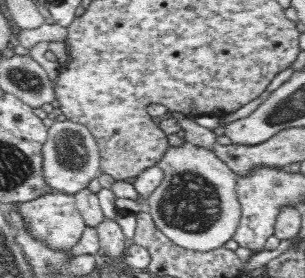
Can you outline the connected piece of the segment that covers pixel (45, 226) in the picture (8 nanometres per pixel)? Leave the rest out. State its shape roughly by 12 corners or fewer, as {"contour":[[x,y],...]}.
{"contour":[[63,192],[22,202],[34,237],[71,249],[86,224]]}

